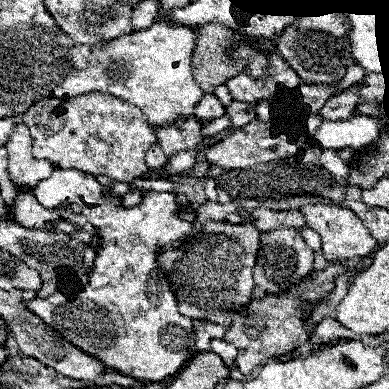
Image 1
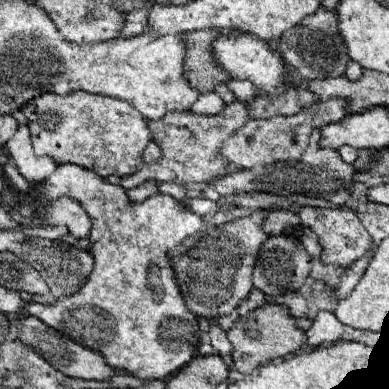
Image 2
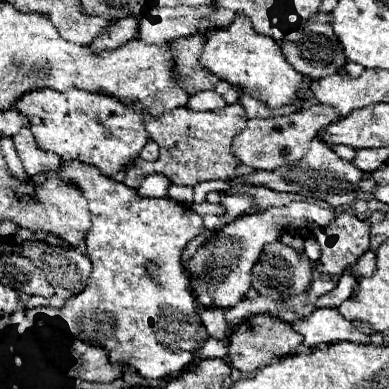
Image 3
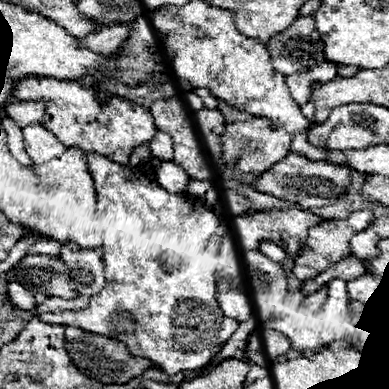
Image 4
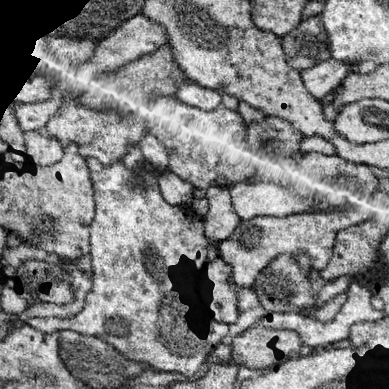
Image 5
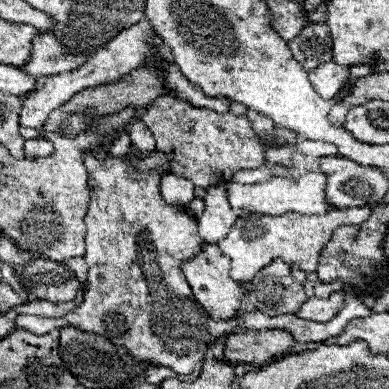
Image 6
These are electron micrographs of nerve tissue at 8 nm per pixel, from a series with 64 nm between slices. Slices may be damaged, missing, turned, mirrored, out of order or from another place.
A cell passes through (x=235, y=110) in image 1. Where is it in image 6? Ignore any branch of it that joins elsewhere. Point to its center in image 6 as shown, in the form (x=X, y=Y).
(x=208, y=147)

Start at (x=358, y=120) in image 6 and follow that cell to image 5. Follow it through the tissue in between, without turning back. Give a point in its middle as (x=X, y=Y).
(x=369, y=121)

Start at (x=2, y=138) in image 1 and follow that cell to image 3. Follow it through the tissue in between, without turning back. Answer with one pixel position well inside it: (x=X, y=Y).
(x=8, y=123)

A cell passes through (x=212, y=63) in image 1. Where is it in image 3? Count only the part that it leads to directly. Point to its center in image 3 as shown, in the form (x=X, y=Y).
(x=192, y=76)

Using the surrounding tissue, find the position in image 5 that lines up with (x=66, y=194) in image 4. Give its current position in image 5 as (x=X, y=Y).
(x=66, y=198)

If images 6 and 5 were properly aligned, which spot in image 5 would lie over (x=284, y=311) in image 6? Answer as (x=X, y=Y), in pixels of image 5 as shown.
(x=290, y=313)

